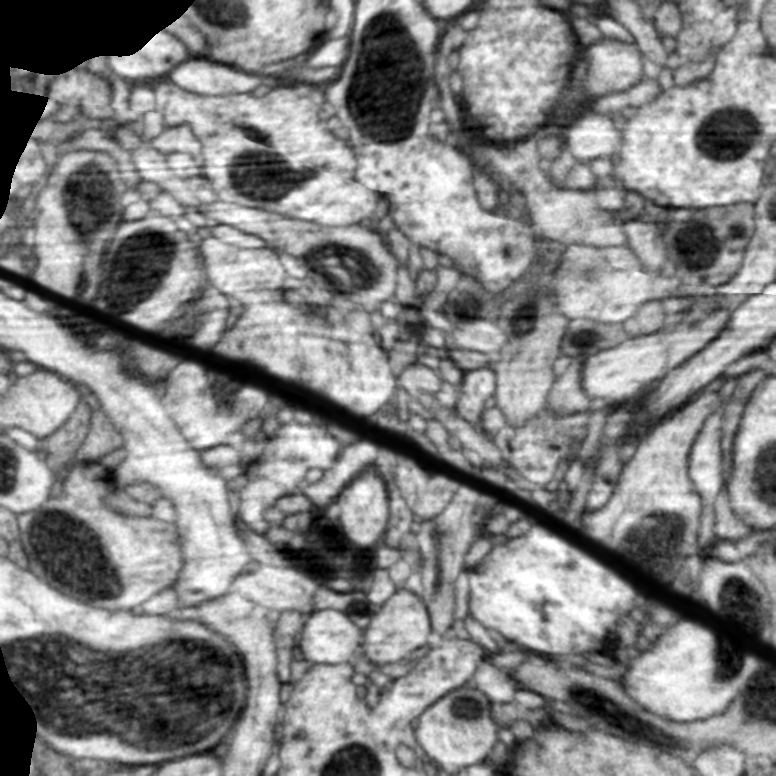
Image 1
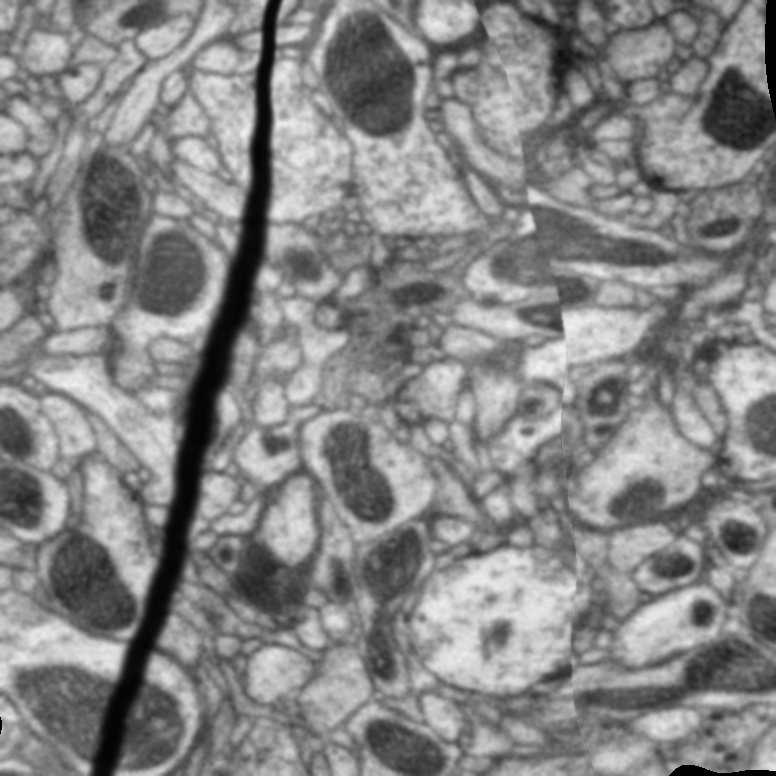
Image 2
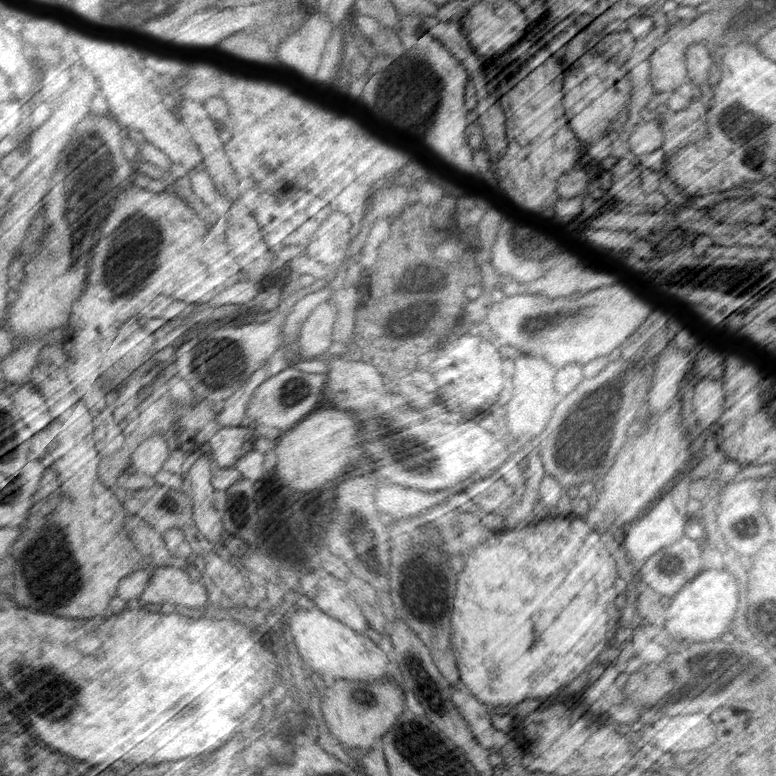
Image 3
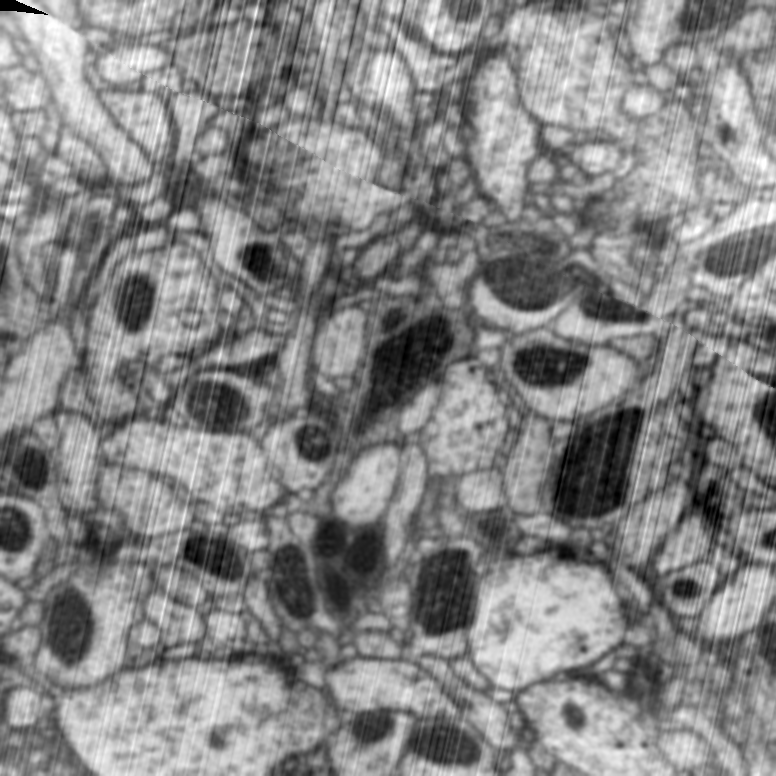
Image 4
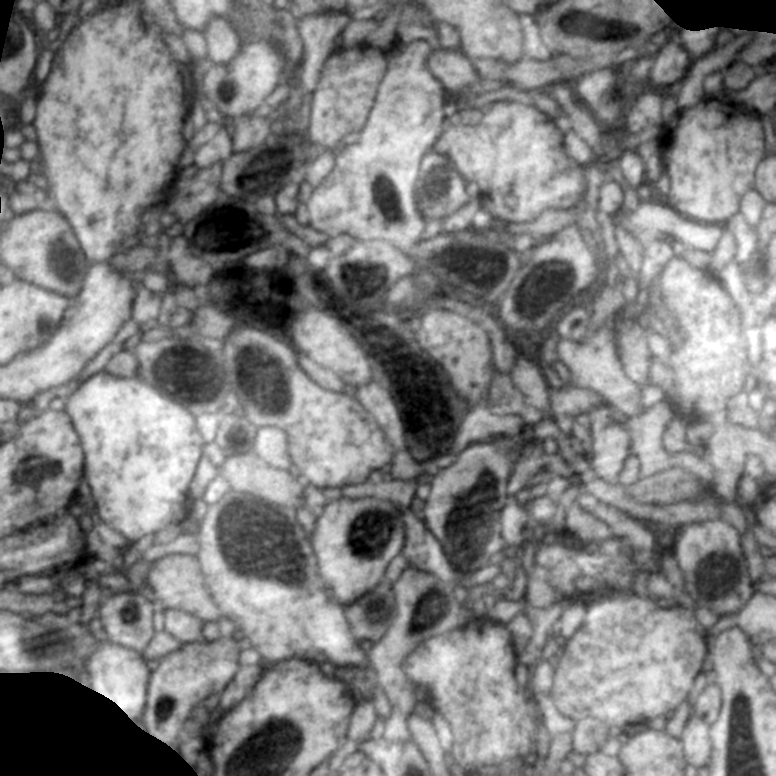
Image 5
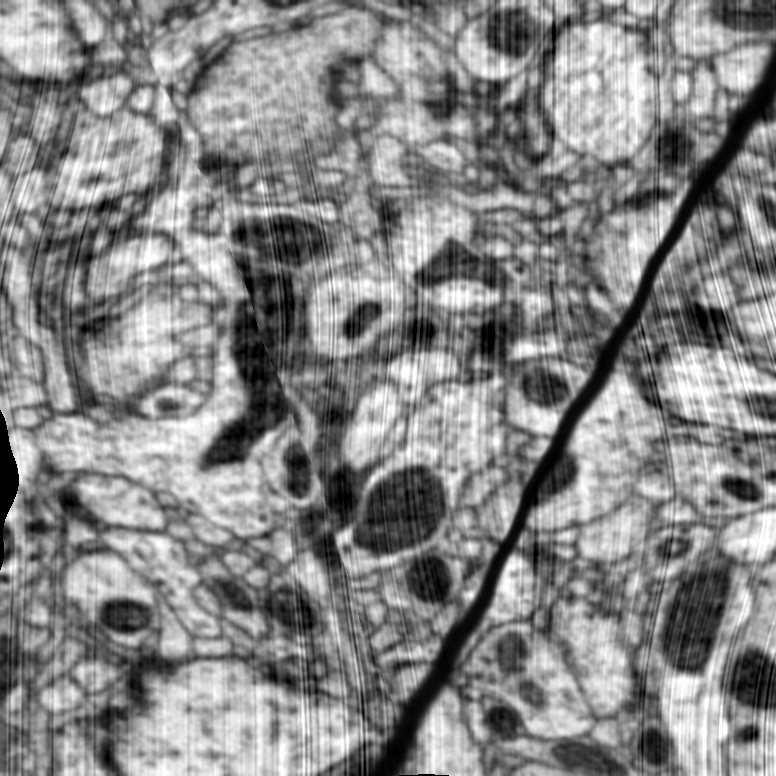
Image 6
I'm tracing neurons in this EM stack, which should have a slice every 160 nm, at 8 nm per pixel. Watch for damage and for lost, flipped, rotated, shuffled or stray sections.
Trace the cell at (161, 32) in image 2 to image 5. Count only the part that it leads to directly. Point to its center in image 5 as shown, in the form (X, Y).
(773, 179)

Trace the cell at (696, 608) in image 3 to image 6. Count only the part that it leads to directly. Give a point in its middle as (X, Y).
(759, 538)

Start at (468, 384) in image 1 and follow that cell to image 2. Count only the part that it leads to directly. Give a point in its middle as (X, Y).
(434, 396)

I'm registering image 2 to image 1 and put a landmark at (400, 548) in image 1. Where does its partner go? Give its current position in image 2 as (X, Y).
(333, 579)

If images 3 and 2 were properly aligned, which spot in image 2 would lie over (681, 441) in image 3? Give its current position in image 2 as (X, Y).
(673, 464)

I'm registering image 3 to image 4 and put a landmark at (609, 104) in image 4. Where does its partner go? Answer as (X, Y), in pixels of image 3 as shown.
(639, 128)

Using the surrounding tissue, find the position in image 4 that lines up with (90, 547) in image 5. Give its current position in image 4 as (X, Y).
(635, 646)

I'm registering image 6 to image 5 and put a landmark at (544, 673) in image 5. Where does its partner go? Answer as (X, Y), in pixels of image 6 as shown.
(624, 167)

